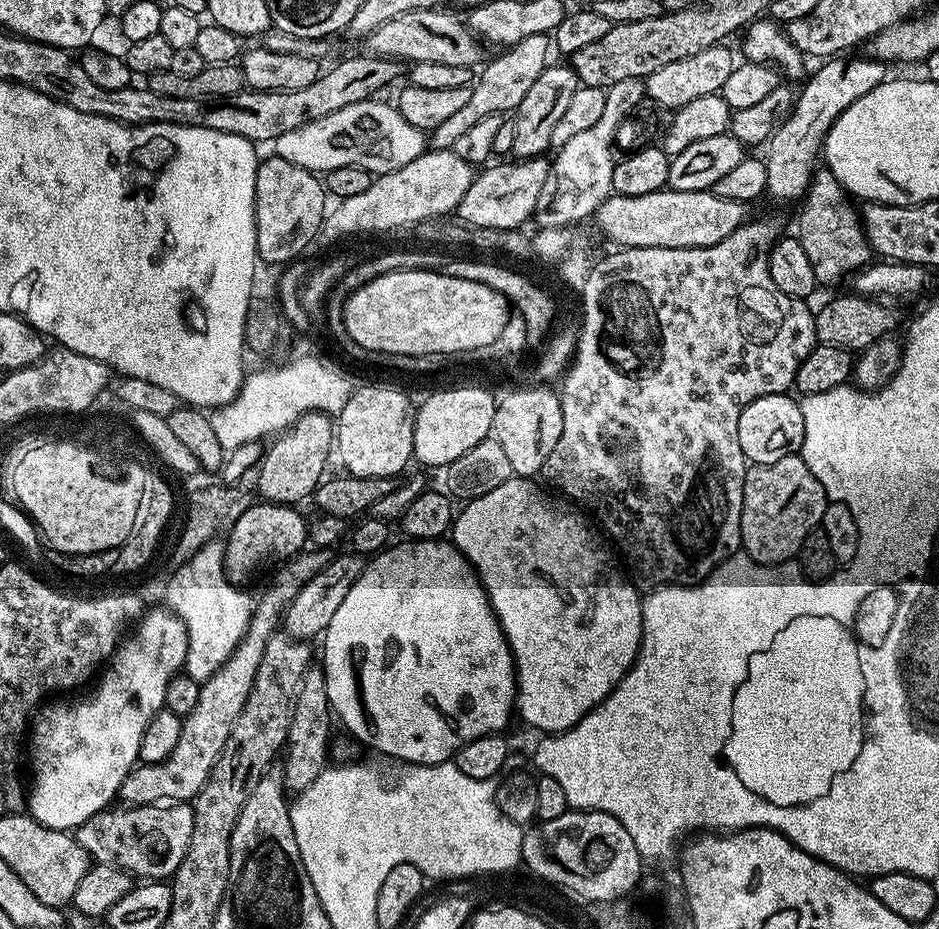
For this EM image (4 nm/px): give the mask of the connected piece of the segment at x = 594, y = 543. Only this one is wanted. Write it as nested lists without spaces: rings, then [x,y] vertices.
[[[513,478],[502,482],[490,494],[482,494],[482,498],[474,498],[459,509],[458,515],[452,521],[450,533],[451,543],[467,558],[469,564],[479,576],[484,585],[488,600],[492,604],[494,614],[500,623],[500,629],[504,631],[504,637],[512,651],[512,661],[516,663],[516,703],[514,705],[518,716],[521,716],[532,728],[537,728],[540,734],[555,734],[566,732],[582,719],[592,708],[597,708],[618,686],[620,679],[632,669],[636,655],[640,653],[640,639],[644,633],[642,622],[642,596],[636,593],[636,588],[620,573],[618,565],[612,561],[608,548],[604,545],[605,537],[599,531],[595,532],[578,513],[575,507],[567,503],[559,504],[551,500],[542,489],[536,485],[537,481],[532,478]]]

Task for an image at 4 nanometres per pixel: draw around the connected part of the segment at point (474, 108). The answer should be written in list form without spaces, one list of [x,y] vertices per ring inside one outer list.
[[[534,34],[530,38],[522,38],[522,42],[513,44],[507,50],[501,51],[504,53],[494,57],[488,65],[485,63],[479,69],[481,72],[478,72],[474,83],[471,85],[470,102],[466,102],[462,106],[462,110],[458,110],[452,117],[446,118],[446,122],[442,122],[442,126],[431,129],[431,147],[436,150],[450,150],[454,146],[454,142],[458,142],[458,137],[468,133],[470,126],[482,122],[482,118],[490,118],[490,114],[515,113],[517,106],[522,102],[522,98],[526,98],[530,86],[534,86],[538,74],[542,74],[542,70],[549,67],[548,48],[550,52],[549,37]]]

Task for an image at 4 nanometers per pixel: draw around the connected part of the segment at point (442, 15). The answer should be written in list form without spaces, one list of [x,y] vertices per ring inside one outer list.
[[[423,8],[417,12],[407,12],[371,32],[366,38],[367,51],[373,56],[386,56],[397,62],[446,62],[446,66],[479,65],[481,41],[472,35],[465,21],[451,16],[445,10]]]

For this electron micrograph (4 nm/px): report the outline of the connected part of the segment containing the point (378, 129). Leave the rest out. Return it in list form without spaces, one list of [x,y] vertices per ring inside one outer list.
[[[369,98],[342,106],[342,110],[334,110],[334,114],[326,114],[326,118],[306,122],[306,126],[298,126],[298,130],[290,130],[290,134],[282,134],[278,147],[278,155],[286,158],[286,162],[294,162],[317,174],[355,164],[367,172],[379,174],[393,172],[406,166],[406,162],[414,162],[414,158],[426,150],[426,136],[402,118],[395,103],[383,104],[380,98]]]

